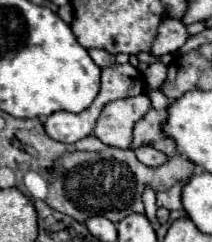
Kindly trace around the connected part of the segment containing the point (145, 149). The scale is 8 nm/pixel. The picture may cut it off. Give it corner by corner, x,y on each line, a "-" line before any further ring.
142,145
142,147
134,149
134,153
136,153
138,161
144,163
144,165
148,165
148,167
158,167
158,165
162,165
162,163
168,161
168,157
162,151
156,151
150,145

